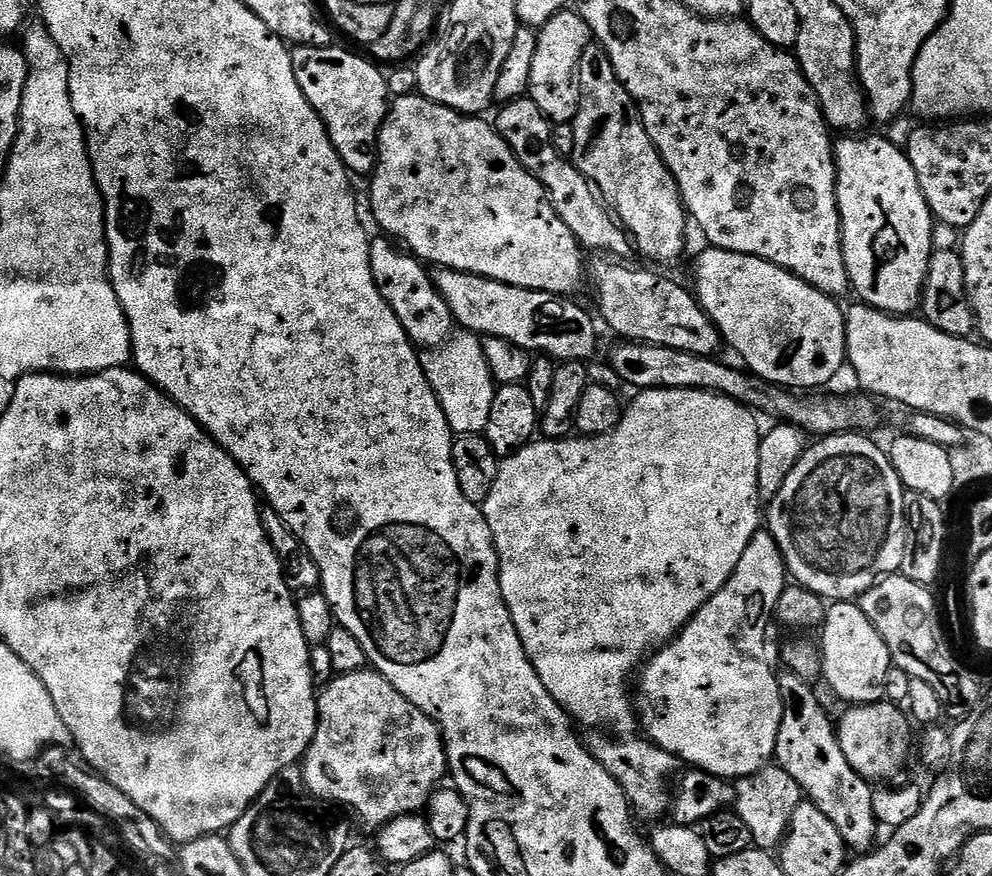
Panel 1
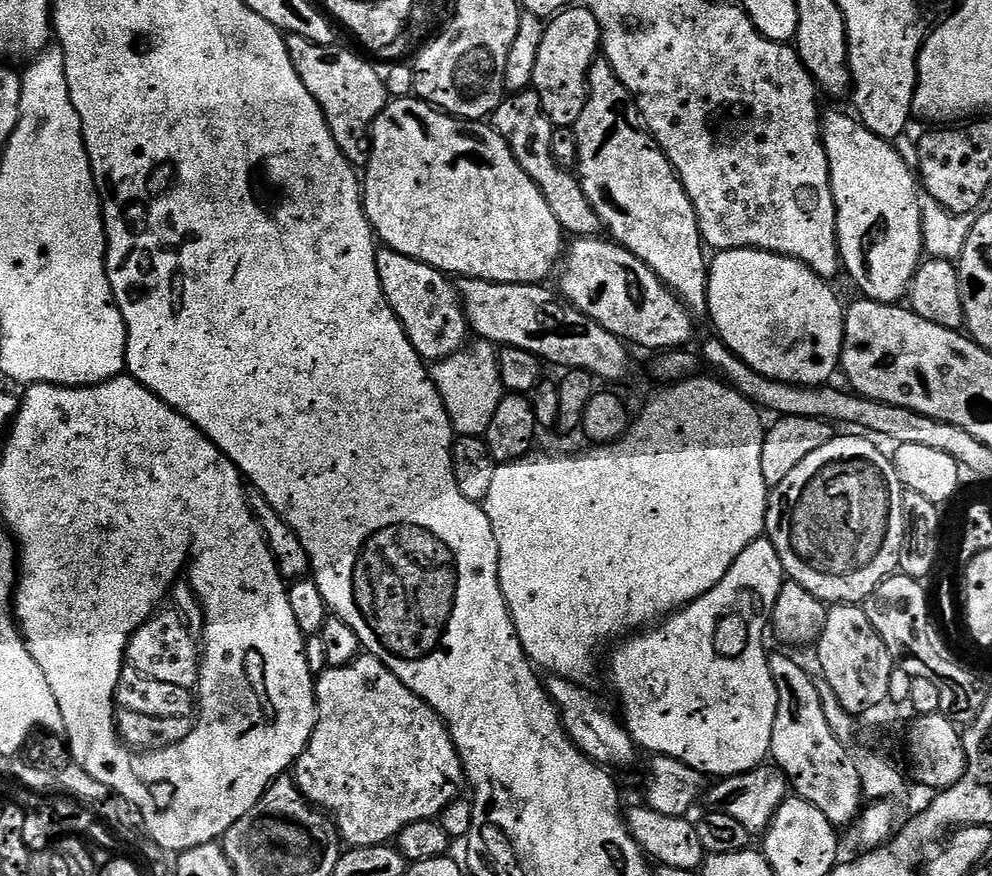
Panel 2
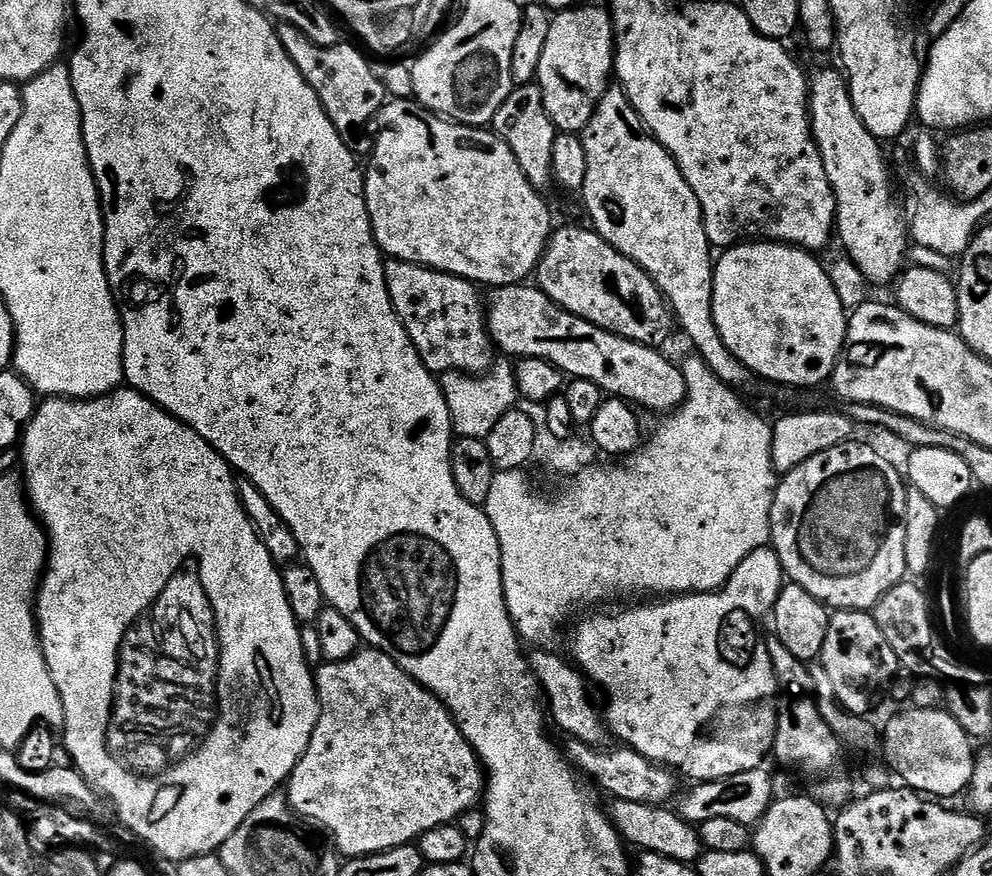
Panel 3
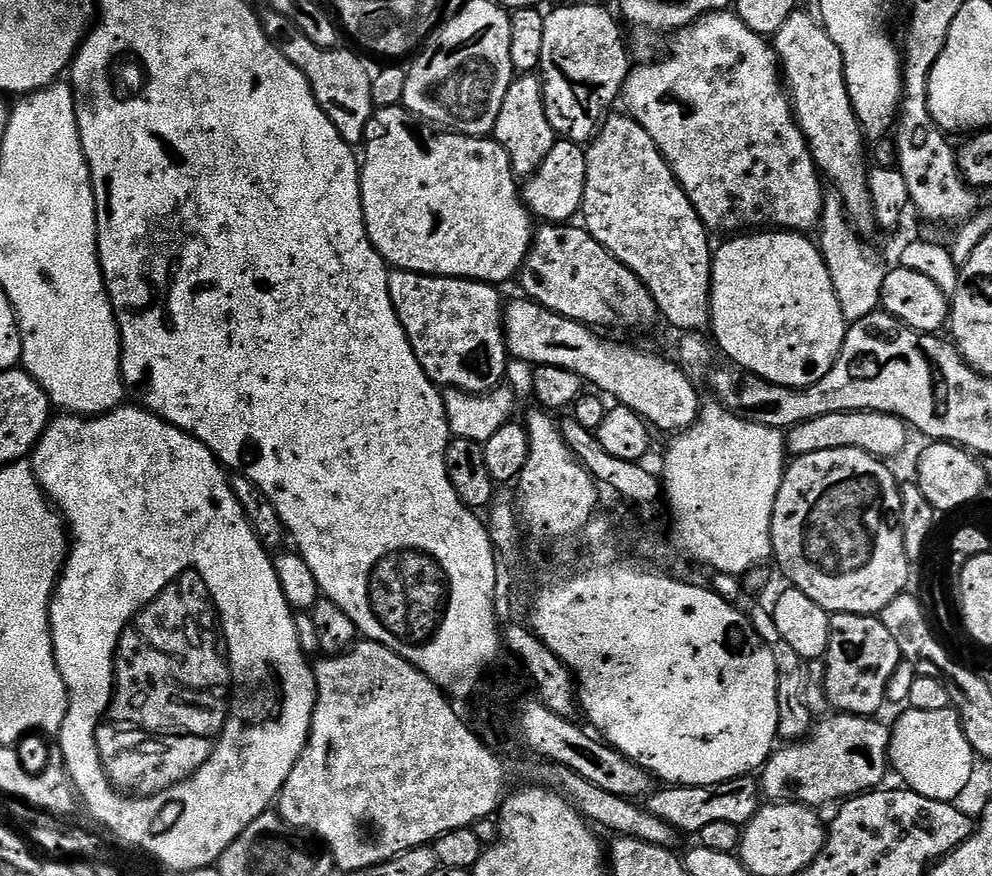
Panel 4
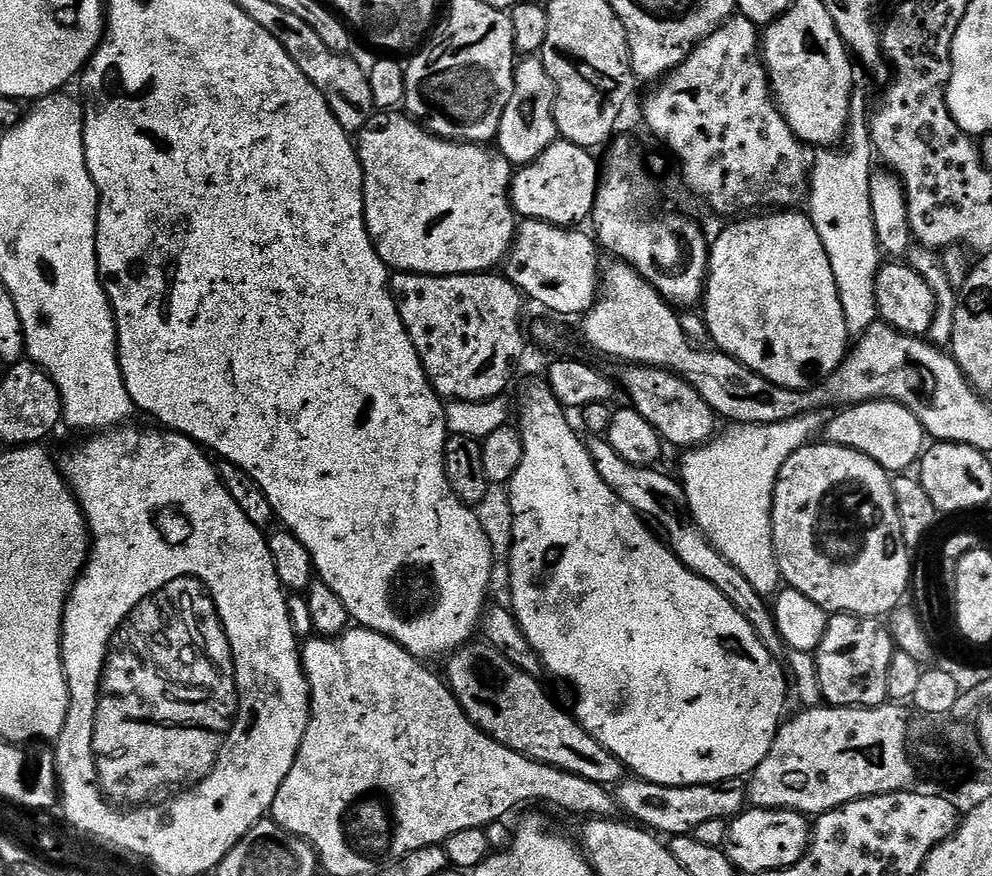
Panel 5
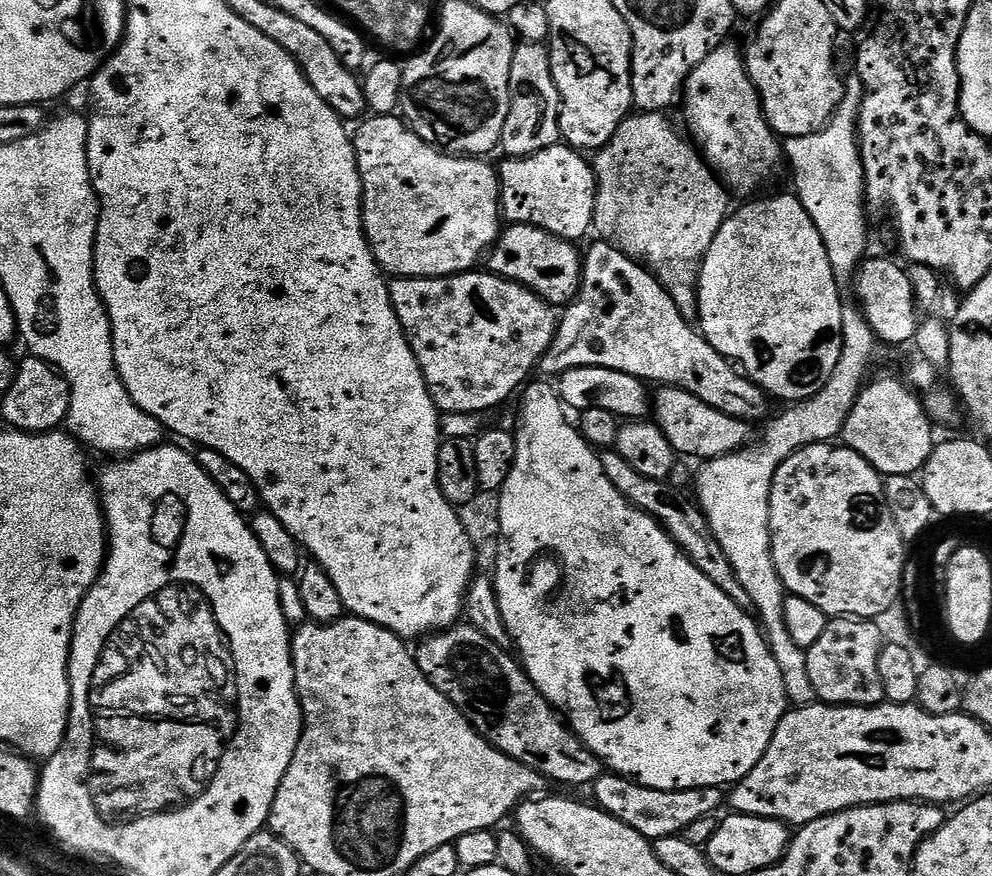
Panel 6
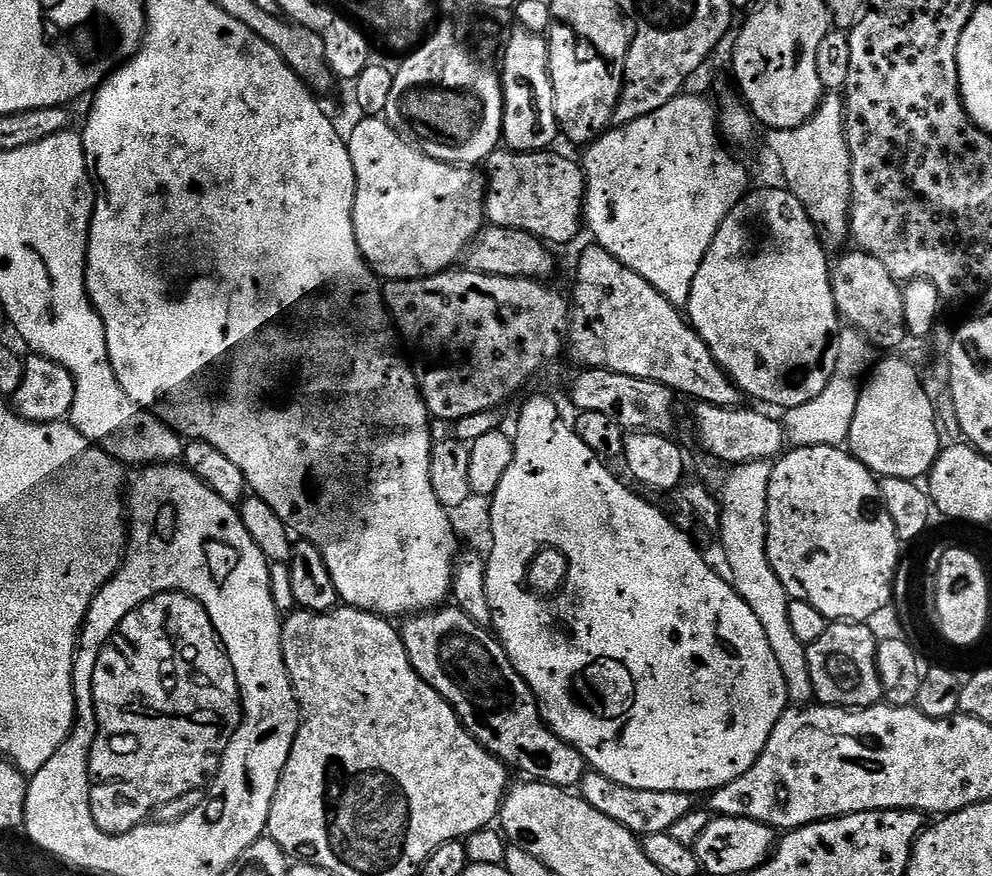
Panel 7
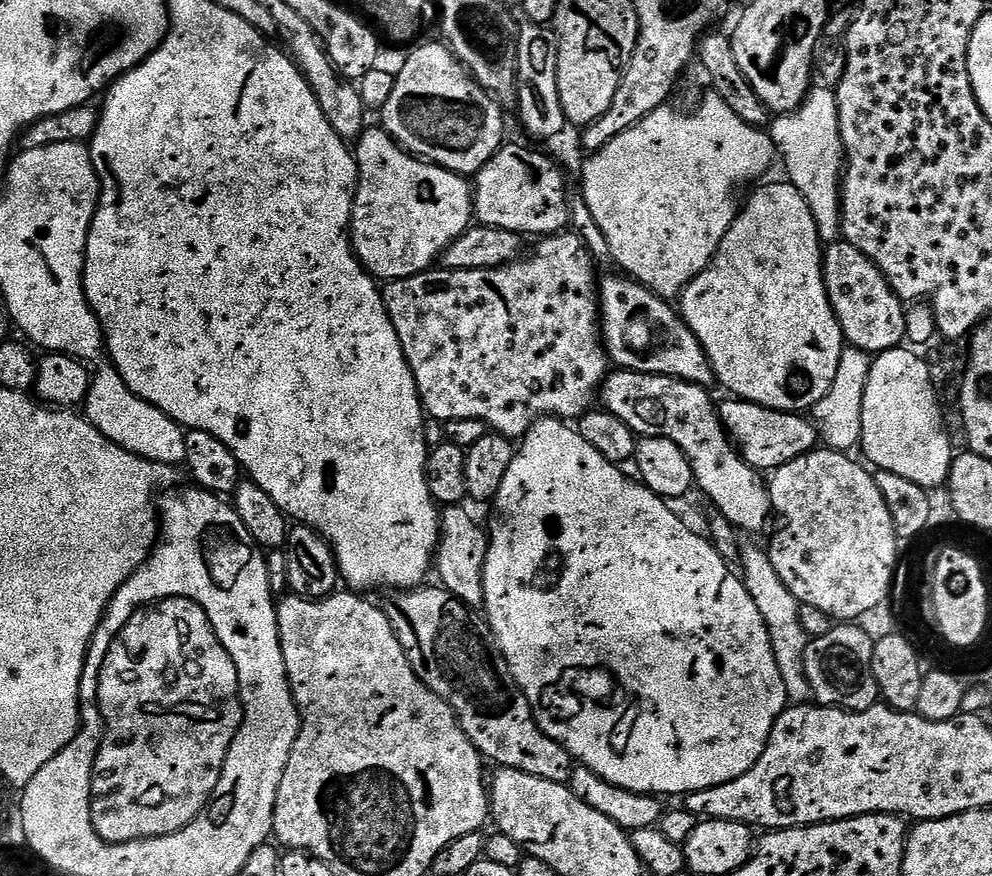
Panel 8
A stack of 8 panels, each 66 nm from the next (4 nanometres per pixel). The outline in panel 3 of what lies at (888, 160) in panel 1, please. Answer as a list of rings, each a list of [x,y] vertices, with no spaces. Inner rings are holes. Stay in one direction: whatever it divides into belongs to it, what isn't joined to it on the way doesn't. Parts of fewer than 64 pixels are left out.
[[[824,68],[816,77],[812,76],[810,80],[810,91],[808,93],[808,114],[812,118],[812,137],[814,142],[818,146],[820,151],[820,157],[822,158],[822,166],[826,170],[826,178],[830,182],[832,187],[832,193],[836,199],[836,227],[835,231],[838,233],[838,240],[844,243],[847,259],[851,260],[853,264],[858,266],[858,270],[868,281],[869,285],[876,286],[876,284],[888,284],[891,285],[893,281],[899,277],[902,269],[905,267],[906,261],[904,261],[904,251],[910,247],[910,235],[909,229],[906,227],[905,217],[900,217],[900,208],[896,205],[896,200],[892,197],[892,180],[888,177],[888,171],[890,171],[890,165],[888,161],[883,158],[883,150],[881,148],[881,141],[874,138],[874,134],[870,134],[870,130],[866,130],[866,126],[862,126],[862,118],[858,118],[858,114],[854,110],[852,105],[852,99],[848,93],[848,85],[845,77],[841,75],[839,71],[835,72],[832,68]]]

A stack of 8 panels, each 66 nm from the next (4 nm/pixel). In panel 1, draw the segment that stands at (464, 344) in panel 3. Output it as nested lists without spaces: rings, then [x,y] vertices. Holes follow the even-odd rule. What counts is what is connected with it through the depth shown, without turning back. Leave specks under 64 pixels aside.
[[[383,234],[377,237],[370,243],[370,268],[382,298],[390,310],[394,310],[398,322],[402,322],[406,334],[414,341],[417,349],[440,348],[454,334],[452,311],[450,306],[446,306],[446,298],[442,298],[429,269],[421,261],[401,250],[389,237]]]

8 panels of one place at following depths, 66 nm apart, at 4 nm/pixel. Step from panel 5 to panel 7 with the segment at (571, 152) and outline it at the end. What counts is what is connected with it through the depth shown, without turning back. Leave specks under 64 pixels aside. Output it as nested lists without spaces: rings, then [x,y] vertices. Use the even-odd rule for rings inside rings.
[[[497,150],[486,161],[486,195],[484,211],[489,225],[513,228],[534,234],[549,245],[568,244],[582,230],[585,215],[585,174],[579,163],[559,156],[556,150],[543,152],[514,152]]]

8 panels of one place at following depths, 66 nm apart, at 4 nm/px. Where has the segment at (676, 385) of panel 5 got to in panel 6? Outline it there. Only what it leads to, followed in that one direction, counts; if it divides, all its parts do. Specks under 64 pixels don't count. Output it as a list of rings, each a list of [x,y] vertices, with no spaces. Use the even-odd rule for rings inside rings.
[[[660,386],[655,389],[654,420],[677,454],[681,457],[693,456],[700,460],[699,462],[717,460],[719,456],[738,452],[748,447],[753,439],[752,432],[748,429],[751,428],[749,421],[730,418],[714,410],[714,406],[706,406],[706,402],[702,402],[702,399],[696,398],[694,394],[675,387]]]

